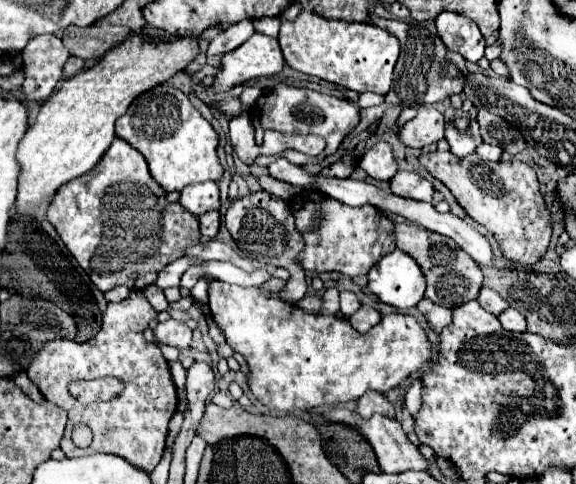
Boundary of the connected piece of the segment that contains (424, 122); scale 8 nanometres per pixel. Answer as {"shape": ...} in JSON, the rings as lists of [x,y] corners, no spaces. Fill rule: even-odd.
{"shape":[[[420,107],[418,115],[400,129],[400,141],[406,147],[428,147],[444,139],[444,115],[432,107]]]}

